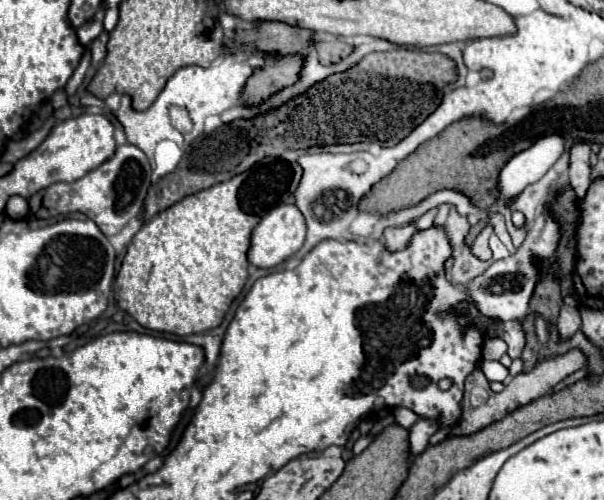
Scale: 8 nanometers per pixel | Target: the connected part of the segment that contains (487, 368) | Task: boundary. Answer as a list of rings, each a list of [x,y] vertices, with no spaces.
[[[483,360],[480,368],[490,382],[494,382],[494,380],[504,382],[508,378],[508,368],[504,368],[500,362],[486,362],[486,360]]]

